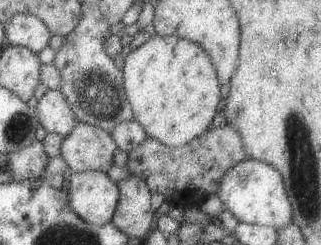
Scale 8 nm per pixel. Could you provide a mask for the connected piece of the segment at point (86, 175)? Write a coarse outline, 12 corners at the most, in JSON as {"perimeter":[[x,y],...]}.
{"perimeter":[[73,172],[70,209],[96,227],[113,220],[120,192],[107,174]]}

